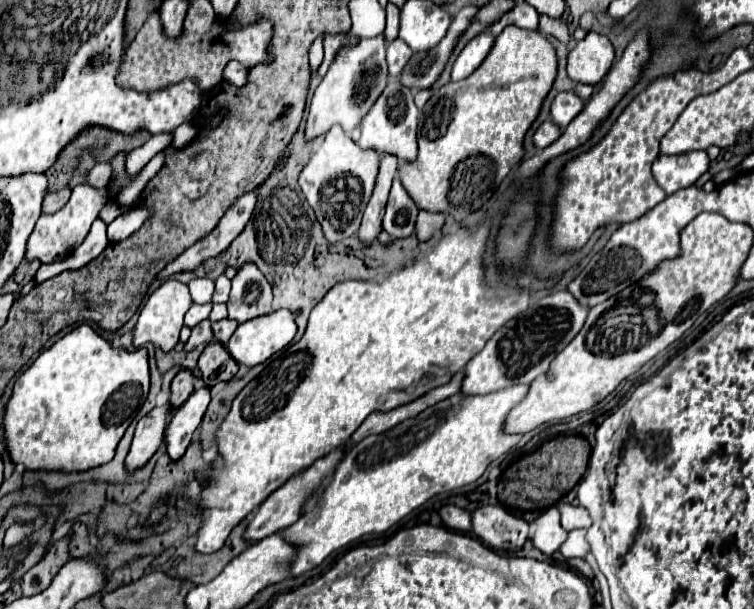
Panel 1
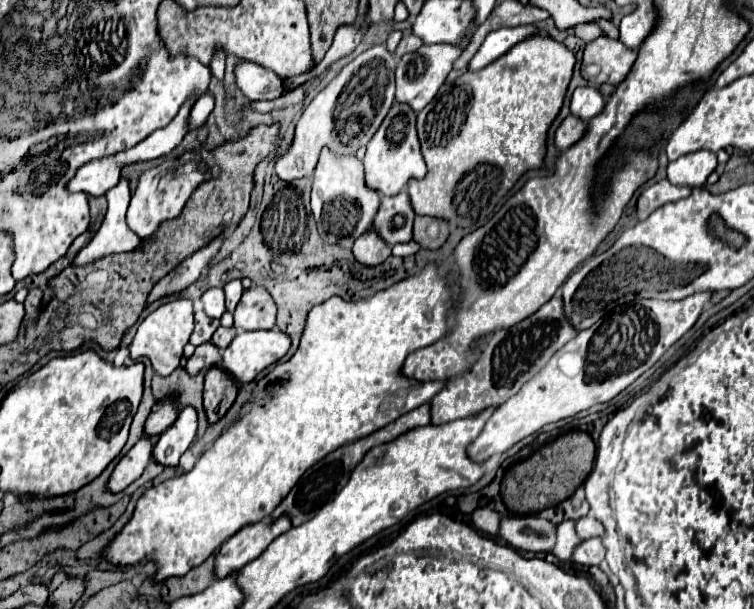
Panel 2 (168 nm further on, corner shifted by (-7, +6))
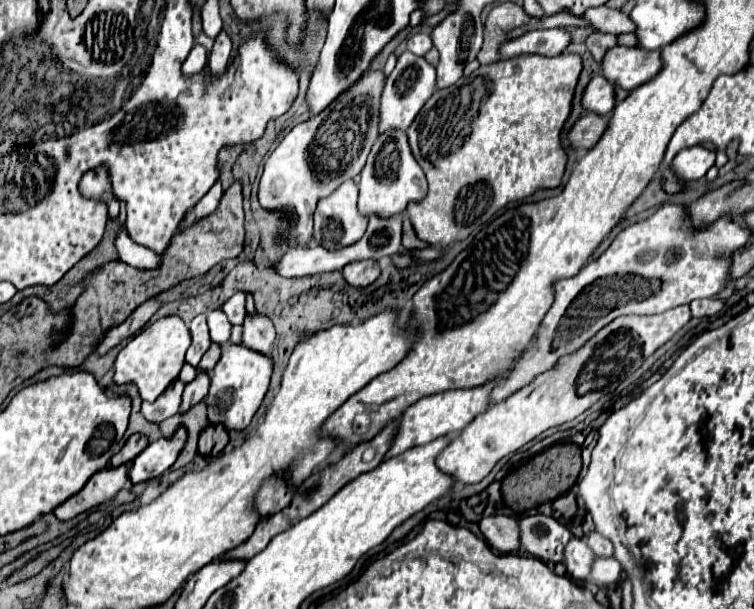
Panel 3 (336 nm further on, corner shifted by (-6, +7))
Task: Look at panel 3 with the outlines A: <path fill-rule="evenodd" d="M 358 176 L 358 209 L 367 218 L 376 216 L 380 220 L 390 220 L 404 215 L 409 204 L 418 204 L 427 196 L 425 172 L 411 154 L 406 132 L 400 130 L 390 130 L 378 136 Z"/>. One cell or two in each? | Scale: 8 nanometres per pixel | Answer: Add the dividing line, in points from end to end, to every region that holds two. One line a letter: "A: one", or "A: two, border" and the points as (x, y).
A: one

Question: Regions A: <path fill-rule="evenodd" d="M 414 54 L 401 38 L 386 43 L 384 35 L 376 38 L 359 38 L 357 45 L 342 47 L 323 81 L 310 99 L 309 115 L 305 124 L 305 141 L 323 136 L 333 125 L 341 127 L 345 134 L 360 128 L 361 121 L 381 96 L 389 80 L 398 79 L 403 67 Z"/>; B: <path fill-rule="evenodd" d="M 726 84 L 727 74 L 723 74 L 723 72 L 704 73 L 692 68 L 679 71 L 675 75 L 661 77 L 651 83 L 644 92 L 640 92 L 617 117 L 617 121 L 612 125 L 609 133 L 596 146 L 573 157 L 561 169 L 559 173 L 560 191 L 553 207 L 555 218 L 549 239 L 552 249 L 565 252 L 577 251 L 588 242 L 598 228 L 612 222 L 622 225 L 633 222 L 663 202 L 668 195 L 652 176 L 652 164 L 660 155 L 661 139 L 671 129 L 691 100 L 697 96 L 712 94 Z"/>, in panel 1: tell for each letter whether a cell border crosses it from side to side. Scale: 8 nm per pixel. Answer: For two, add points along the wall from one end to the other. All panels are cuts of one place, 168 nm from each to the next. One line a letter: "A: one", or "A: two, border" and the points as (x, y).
A: two, border (386, 43), (385, 62), (389, 79)
B: one

